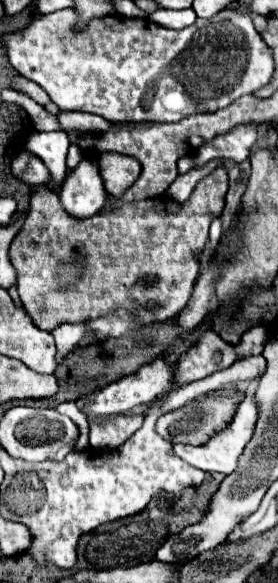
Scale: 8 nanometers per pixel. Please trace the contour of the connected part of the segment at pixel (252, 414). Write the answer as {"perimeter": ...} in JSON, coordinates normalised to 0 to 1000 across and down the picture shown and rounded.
{"perimeter":[[[935,647],[906,650],[885,664],[885,681],[878,688],[863,691],[856,698],[856,708],[842,715],[842,722],[827,726],[820,736],[806,736],[799,743],[770,746],[741,763],[719,763],[719,767],[691,767],[691,763],[626,763],[626,780],[640,780],[647,787],[662,787],[669,794],[727,804],[727,808],[784,808],[784,811],[806,811],[806,815],[827,815],[849,808],[849,798],[856,798],[856,784],[871,780],[878,767],[892,763],[892,756],[906,753],[906,743],[914,743],[914,729],[928,722],[928,695],[921,695],[921,667],[928,667],[928,654]]]}

